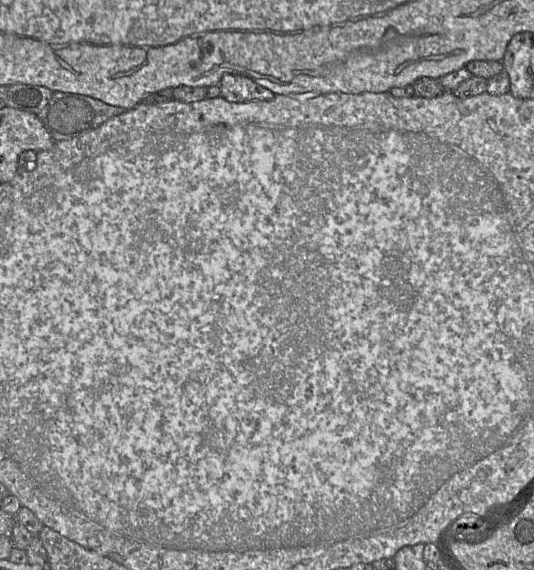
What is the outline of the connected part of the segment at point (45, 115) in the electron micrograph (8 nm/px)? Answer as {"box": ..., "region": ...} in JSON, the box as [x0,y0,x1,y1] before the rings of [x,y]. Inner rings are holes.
{"box":[37,91,125,142],"region":[[[53,91],[50,101],[37,115],[57,142],[95,129],[125,110],[84,94]]]}

